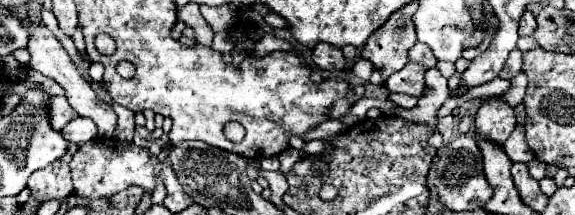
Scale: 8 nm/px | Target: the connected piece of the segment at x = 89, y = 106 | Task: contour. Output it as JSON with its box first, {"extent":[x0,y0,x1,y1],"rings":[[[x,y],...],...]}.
{"extent":[28,24,118,138],"rings":[[[32,24],[32,30],[30,30],[30,42],[28,42],[28,50],[30,50],[30,68],[44,74],[44,76],[50,76],[54,78],[64,90],[66,90],[66,98],[70,102],[70,106],[80,114],[80,116],[86,116],[86,118],[92,118],[94,124],[98,126],[98,136],[102,138],[112,138],[116,126],[118,126],[118,116],[114,114],[114,110],[110,108],[110,104],[106,104],[104,100],[100,100],[96,96],[96,92],[90,88],[90,84],[78,74],[76,66],[72,64],[68,52],[62,48],[62,44],[58,42],[58,38],[50,32],[50,30],[42,30],[40,24]]]}

